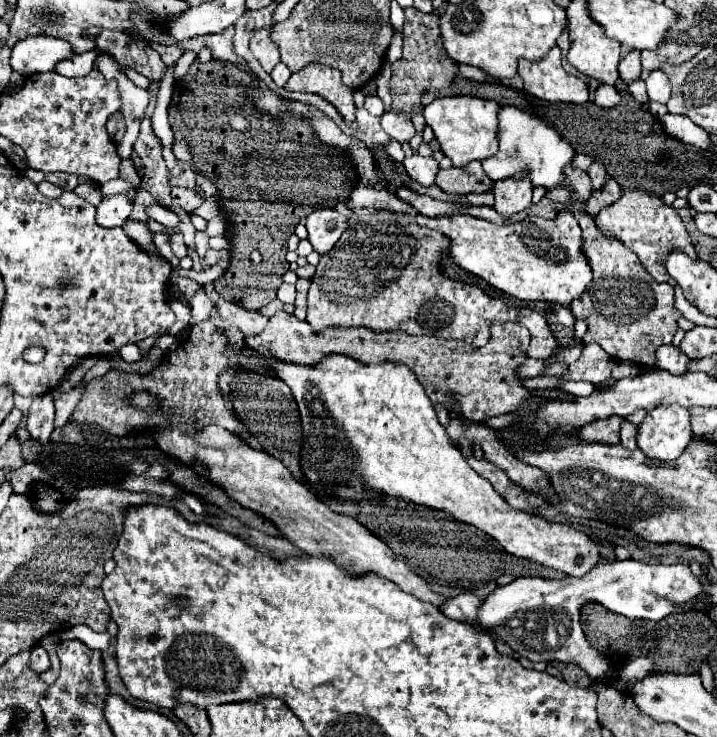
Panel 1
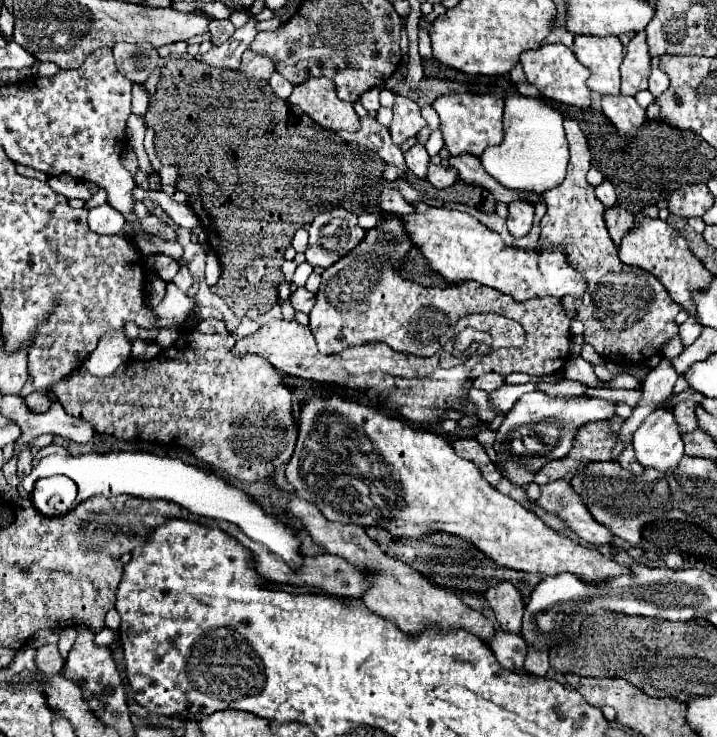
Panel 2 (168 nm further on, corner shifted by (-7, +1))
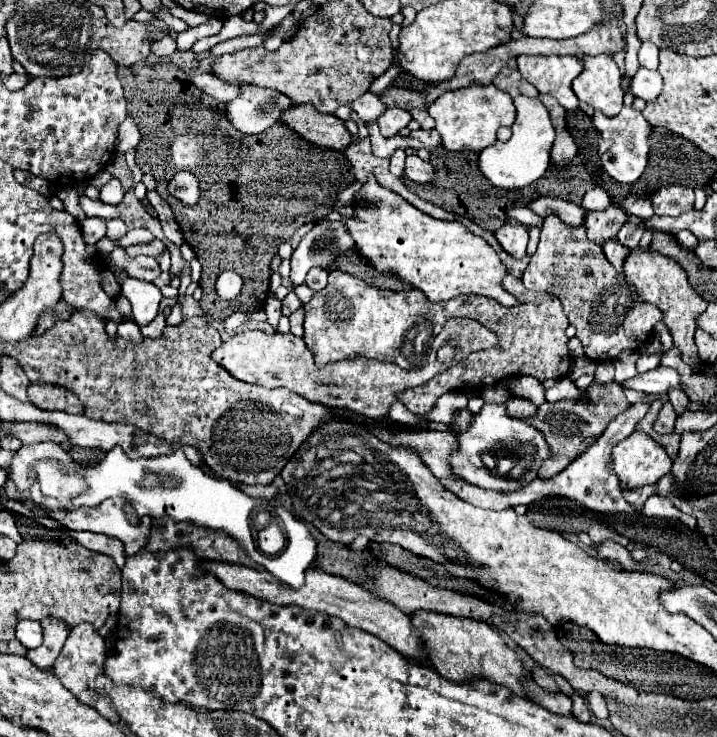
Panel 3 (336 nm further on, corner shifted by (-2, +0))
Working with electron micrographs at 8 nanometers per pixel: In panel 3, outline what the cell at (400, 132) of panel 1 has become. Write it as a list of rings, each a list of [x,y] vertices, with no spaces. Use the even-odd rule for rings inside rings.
[[[387,108],[385,114],[377,118],[377,124],[381,128],[383,136],[395,136],[401,128],[405,128],[411,120],[411,114],[403,108]]]

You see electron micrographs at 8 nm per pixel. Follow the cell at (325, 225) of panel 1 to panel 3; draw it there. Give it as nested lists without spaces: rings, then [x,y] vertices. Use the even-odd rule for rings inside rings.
[[[317,222],[291,256],[289,280],[293,282],[293,288],[303,284],[309,268],[329,268],[341,252],[349,248],[351,238],[347,238],[347,230],[343,230],[341,222]]]

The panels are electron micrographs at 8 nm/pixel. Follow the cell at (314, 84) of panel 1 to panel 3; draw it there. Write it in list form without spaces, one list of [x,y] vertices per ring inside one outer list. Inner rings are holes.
[[[293,106],[291,110],[283,110],[279,120],[301,138],[321,148],[345,150],[353,142],[343,120],[333,114],[319,114],[311,110],[311,106]]]

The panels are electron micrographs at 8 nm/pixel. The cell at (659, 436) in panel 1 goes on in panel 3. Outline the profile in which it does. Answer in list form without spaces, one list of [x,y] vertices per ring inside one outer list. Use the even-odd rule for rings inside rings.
[[[633,432],[611,450],[611,470],[621,490],[657,484],[671,470],[671,458],[647,434]]]

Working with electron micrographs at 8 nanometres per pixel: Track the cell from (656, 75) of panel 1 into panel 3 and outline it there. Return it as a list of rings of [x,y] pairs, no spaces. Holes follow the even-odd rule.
[[[639,68],[639,72],[633,76],[633,82],[631,82],[631,94],[635,98],[643,98],[645,102],[655,100],[661,88],[663,88],[663,80],[659,78],[657,70]]]

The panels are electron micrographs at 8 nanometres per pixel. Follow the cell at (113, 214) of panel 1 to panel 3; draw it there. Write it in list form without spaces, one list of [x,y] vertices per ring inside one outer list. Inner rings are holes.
[[[85,218],[81,226],[83,242],[95,246],[101,238],[105,238],[105,220],[103,218]]]

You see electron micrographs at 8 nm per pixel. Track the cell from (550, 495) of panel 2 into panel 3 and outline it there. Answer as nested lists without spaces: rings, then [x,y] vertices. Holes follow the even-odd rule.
[[[605,542],[603,546],[595,546],[595,550],[599,552],[601,558],[607,558],[607,560],[619,560],[619,564],[625,568],[625,570],[635,570],[635,572],[645,572],[643,570],[643,564],[641,562],[635,562],[629,554],[627,548],[615,544],[615,542]]]

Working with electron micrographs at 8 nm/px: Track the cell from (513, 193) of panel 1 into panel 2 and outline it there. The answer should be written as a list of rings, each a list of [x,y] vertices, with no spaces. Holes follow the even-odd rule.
[[[516,197],[516,201],[508,203],[508,231],[514,237],[522,237],[530,231],[534,217],[534,205],[526,197]]]

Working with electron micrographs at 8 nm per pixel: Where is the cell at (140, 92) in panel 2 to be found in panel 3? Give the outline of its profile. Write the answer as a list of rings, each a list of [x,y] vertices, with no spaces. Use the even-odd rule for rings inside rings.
[[[127,118],[117,132],[117,142],[115,142],[115,150],[117,152],[127,152],[133,150],[139,144],[139,130],[135,126],[135,122],[131,118]]]

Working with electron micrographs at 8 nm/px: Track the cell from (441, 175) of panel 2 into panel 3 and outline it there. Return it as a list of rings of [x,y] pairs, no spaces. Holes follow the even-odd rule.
[[[407,156],[403,178],[409,178],[413,182],[429,182],[433,178],[433,166],[419,156]]]

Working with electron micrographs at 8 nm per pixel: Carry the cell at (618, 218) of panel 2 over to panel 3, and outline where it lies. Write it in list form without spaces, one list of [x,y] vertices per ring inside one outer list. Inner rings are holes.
[[[611,240],[611,242],[607,242],[605,246],[603,246],[603,254],[607,256],[607,260],[613,264],[613,268],[615,270],[623,270],[623,262],[625,262],[625,258],[627,258],[627,254],[629,254],[631,250],[627,248],[627,246],[623,246],[623,244],[619,244],[617,240]]]

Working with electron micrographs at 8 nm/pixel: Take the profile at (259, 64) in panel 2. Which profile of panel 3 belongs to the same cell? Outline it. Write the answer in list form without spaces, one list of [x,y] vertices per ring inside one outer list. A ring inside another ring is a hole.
[[[203,72],[199,76],[193,76],[191,84],[223,104],[231,102],[235,98],[235,94],[239,94],[239,86],[227,86],[225,82],[219,82],[219,78],[211,78],[211,72]]]

